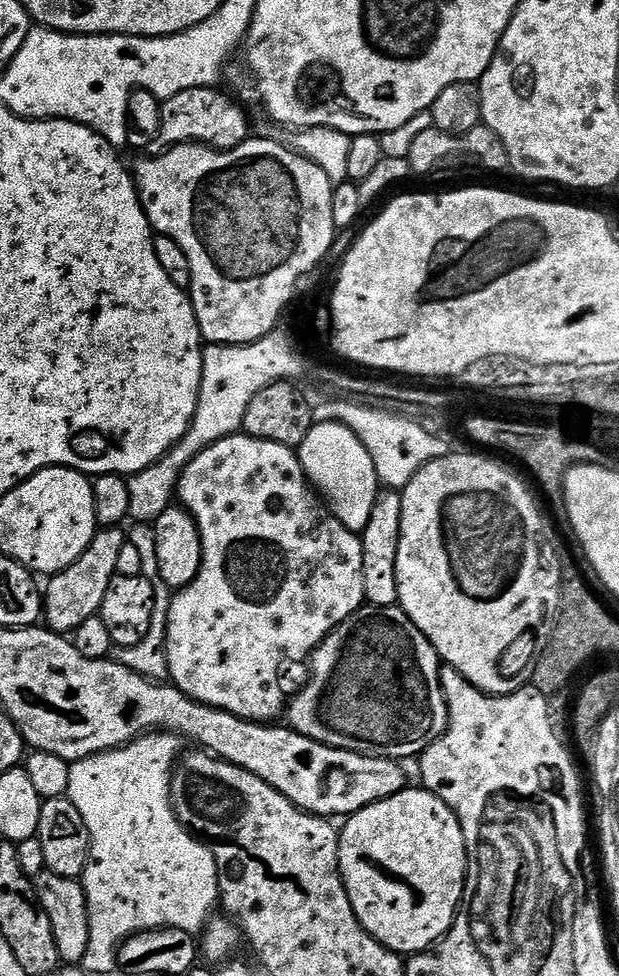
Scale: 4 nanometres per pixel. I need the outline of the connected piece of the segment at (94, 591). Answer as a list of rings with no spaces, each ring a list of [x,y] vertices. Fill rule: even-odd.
[[[123,527],[106,528],[97,531],[95,538],[90,542],[90,546],[84,551],[75,562],[66,570],[56,573],[47,581],[42,592],[42,620],[51,631],[61,634],[71,634],[76,631],[86,618],[97,615],[102,606],[102,598],[106,598],[106,590],[110,590],[110,582],[116,574],[118,566],[118,554],[122,551],[122,546],[126,543],[126,532]]]

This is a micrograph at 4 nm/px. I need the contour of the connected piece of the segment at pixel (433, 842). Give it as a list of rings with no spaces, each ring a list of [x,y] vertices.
[[[409,786],[403,792],[394,794],[385,800],[374,802],[362,810],[358,810],[343,821],[339,829],[340,834],[340,877],[344,880],[344,885],[348,891],[348,897],[352,903],[354,914],[358,922],[376,940],[379,940],[385,948],[391,948],[397,954],[415,954],[417,952],[427,952],[437,942],[443,940],[444,935],[452,929],[452,923],[456,920],[456,914],[462,907],[464,898],[464,879],[468,876],[468,851],[464,845],[464,835],[460,829],[460,823],[456,815],[449,810],[446,802],[442,802],[433,792],[429,792],[423,786]]]

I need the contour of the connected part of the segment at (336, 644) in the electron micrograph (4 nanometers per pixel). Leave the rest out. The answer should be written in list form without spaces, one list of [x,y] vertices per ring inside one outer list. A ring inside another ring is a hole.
[[[371,606],[361,607],[360,611],[355,612],[351,618],[343,620],[324,640],[324,643],[313,651],[310,657],[312,681],[297,694],[296,701],[293,704],[291,701],[290,707],[287,709],[286,716],[292,719],[290,724],[294,731],[331,748],[341,748],[347,752],[361,752],[364,756],[389,756],[390,759],[401,762],[407,761],[407,756],[419,757],[439,736],[442,736],[448,729],[448,703],[444,697],[444,687],[440,685],[442,661],[436,655],[434,646],[417,628],[408,632],[408,624],[396,624],[396,644],[388,644],[388,640],[392,640],[392,632],[384,632],[384,620],[380,620],[380,616],[372,616]],[[408,656],[420,656],[420,660],[424,660],[424,664],[404,664],[404,668],[420,668],[420,672],[404,672],[404,680],[400,680],[400,672],[388,672],[388,660],[408,660]],[[380,668],[384,668],[384,684],[380,684]]]

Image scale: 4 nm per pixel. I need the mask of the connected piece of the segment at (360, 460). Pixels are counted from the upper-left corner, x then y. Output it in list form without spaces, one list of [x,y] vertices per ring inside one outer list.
[[[319,421],[308,431],[307,438],[300,444],[298,455],[309,483],[323,498],[329,512],[350,531],[363,533],[379,495],[380,483],[373,458],[352,429],[336,421]]]

